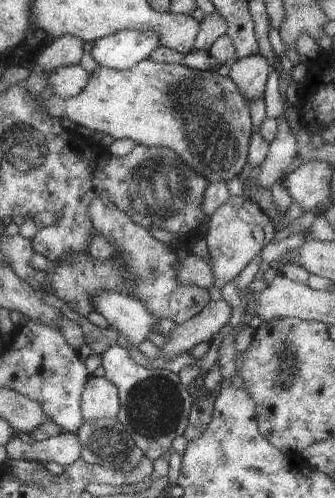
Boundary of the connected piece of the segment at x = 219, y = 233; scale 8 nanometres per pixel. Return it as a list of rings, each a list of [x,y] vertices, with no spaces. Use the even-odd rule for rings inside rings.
[[[230,196],[227,203],[224,203],[209,217],[207,227],[207,245],[213,271],[213,287],[222,289],[228,282],[237,277],[240,271],[260,251],[275,238],[275,225],[271,218],[251,198],[245,196]]]

